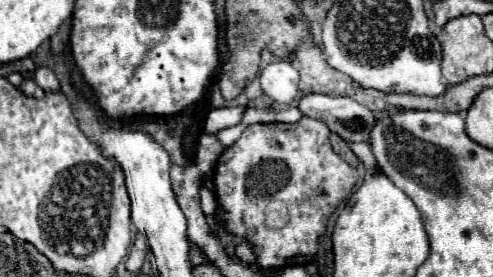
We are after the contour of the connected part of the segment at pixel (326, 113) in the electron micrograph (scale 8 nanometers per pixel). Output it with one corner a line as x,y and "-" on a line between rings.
311,93
299,101
299,111
327,123
333,133
349,143
369,143
369,133
375,127
375,113
351,97

